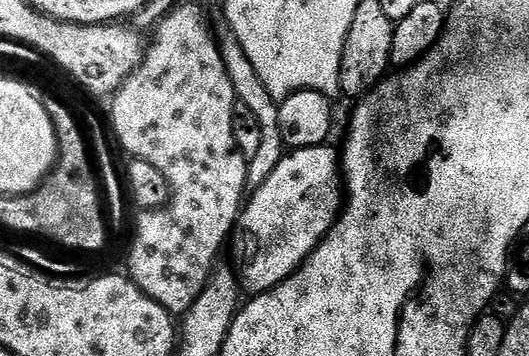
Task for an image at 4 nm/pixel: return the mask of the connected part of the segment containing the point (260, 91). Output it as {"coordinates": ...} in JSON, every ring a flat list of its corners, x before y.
{"coordinates":[[226,24,217,25,214,30,216,43,220,49,222,64,226,66,226,72,230,76,230,84,234,88,239,105,244,106,258,120,260,125,260,143,258,152,250,159,248,164,248,186,255,188,278,168,278,164,284,159,286,147,283,140,280,139,280,129,278,128,278,112,280,111,277,99,266,92,262,80,258,80,258,72,254,72,254,64,246,60,246,52,242,52,242,44,232,35,232,30]]}

